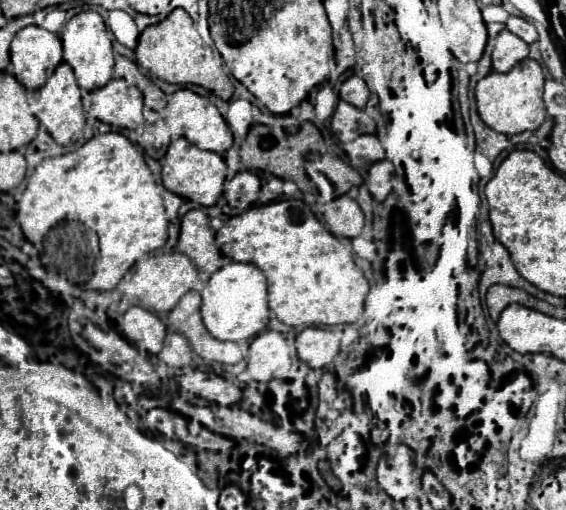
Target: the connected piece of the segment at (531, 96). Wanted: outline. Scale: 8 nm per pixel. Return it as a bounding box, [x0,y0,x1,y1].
[476,59,548,133]

